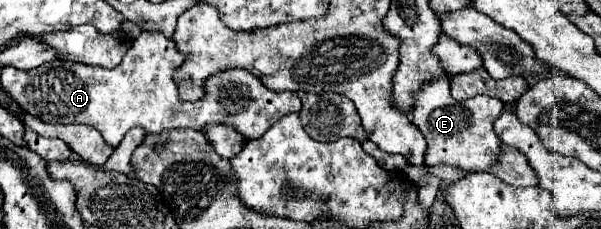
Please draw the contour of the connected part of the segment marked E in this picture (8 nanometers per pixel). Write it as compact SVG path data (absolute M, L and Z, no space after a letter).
M441 75L435 81L423 83L415 93L413 123L427 139L425 165L447 163L465 171L485 171L491 167L501 151L501 139L493 131L495 119L503 113L503 103L495 97L477 95L467 101L457 101L449 93L449 77Z

